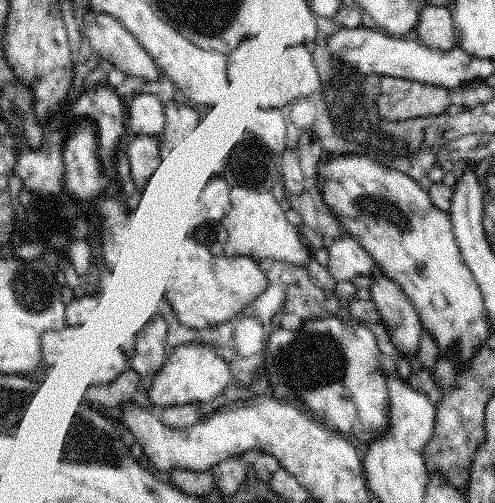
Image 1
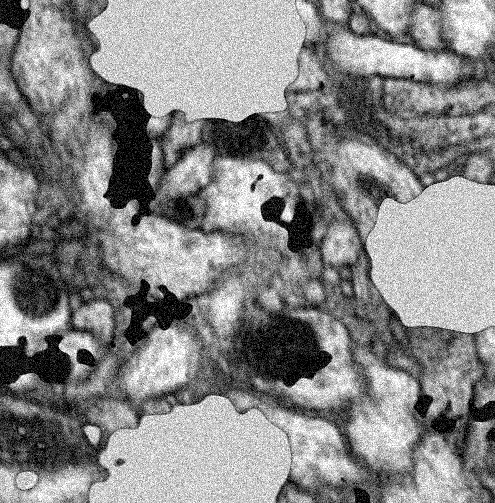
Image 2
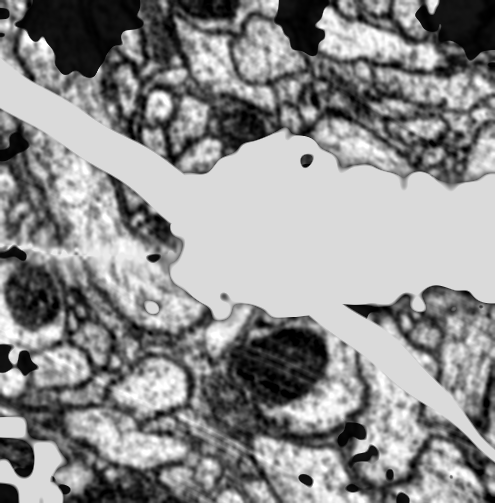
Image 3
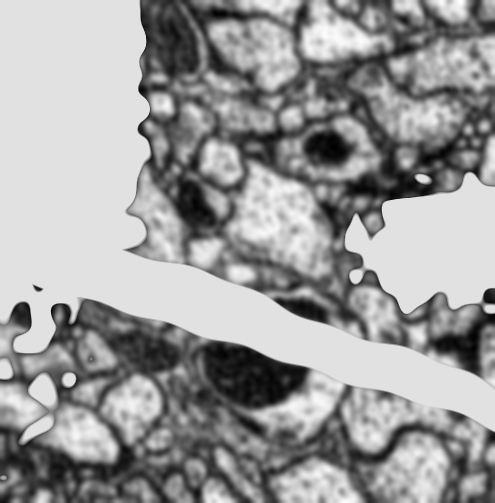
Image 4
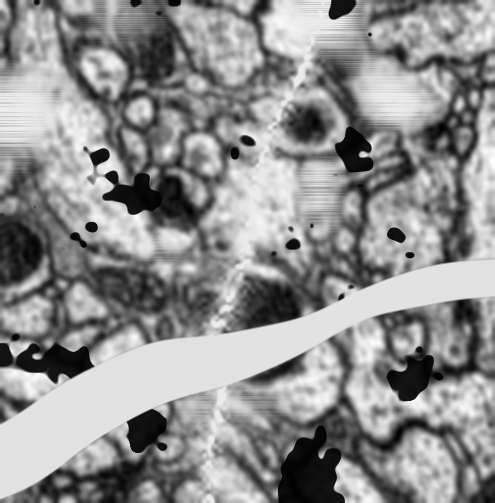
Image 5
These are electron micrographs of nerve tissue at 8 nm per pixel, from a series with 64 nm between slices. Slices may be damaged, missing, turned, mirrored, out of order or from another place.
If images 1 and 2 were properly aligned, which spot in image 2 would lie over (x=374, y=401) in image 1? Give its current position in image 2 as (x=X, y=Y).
(x=353, y=384)

